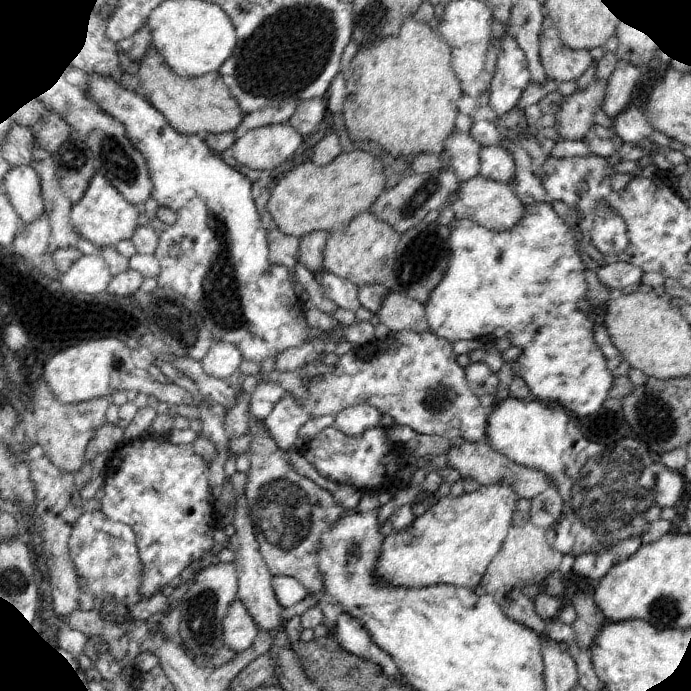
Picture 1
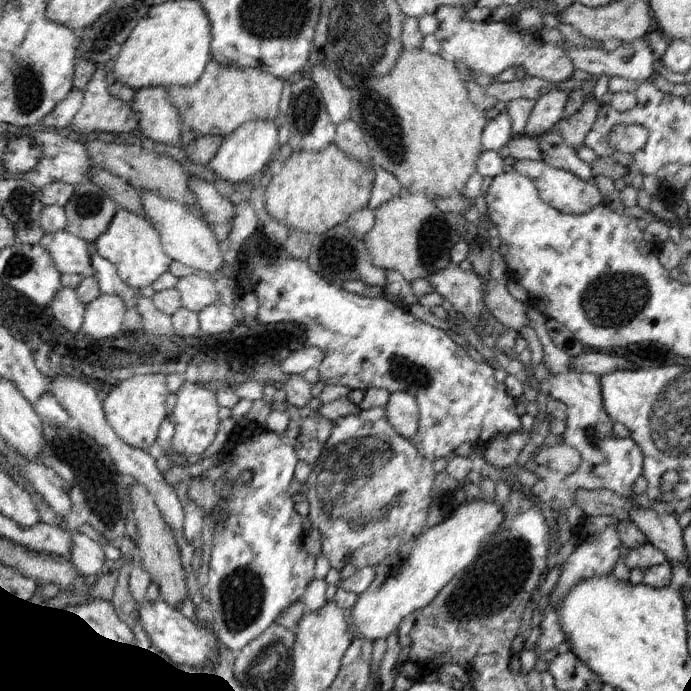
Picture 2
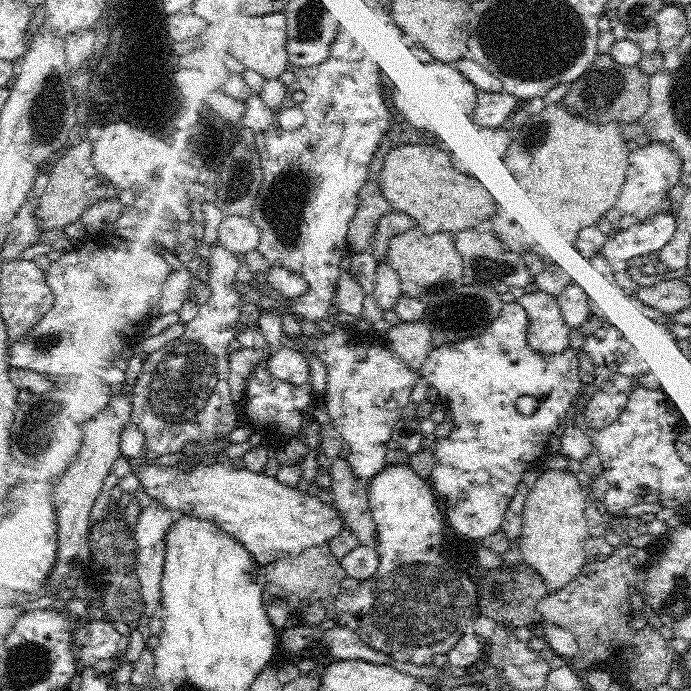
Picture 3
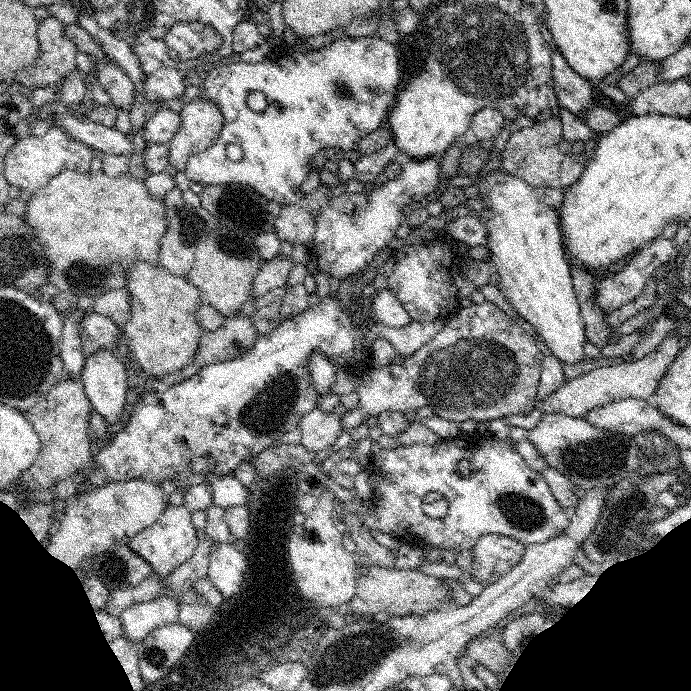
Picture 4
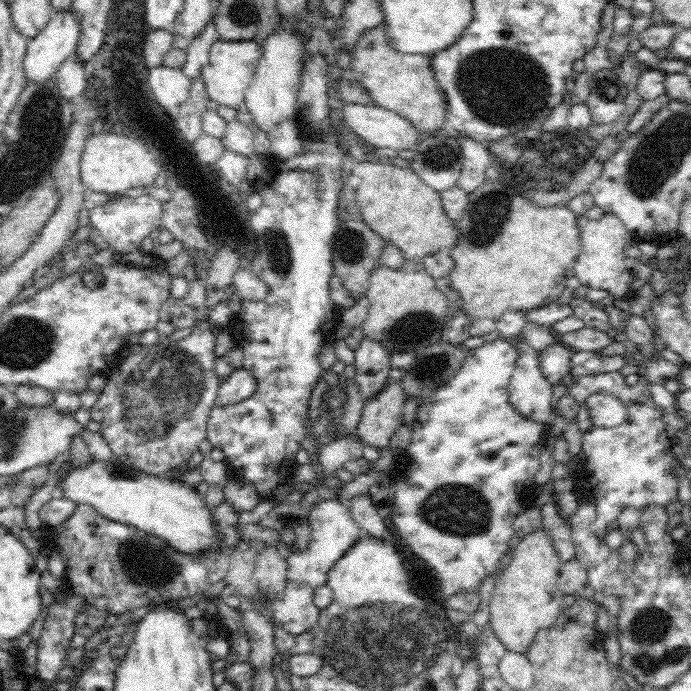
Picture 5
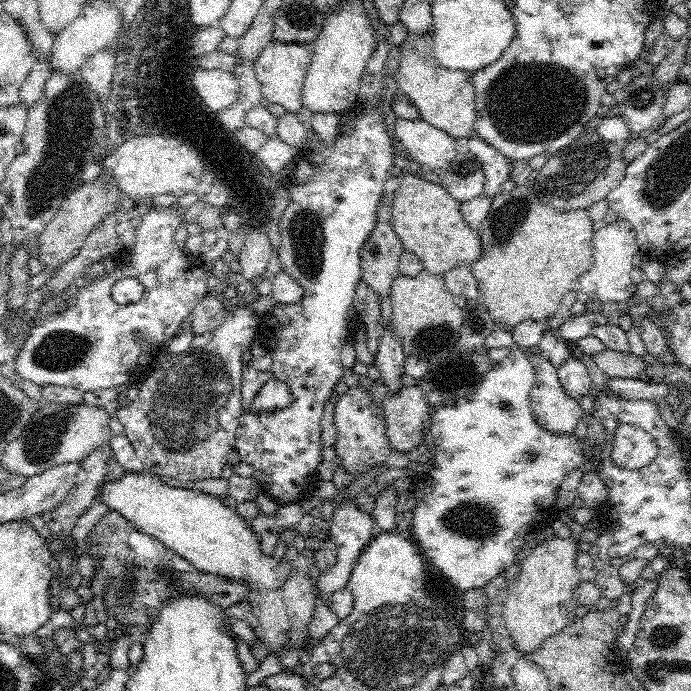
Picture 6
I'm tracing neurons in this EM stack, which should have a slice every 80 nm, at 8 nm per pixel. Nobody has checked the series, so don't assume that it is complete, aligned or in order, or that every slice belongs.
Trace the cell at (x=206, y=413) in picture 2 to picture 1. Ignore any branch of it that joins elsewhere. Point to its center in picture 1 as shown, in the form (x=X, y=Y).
(x=161, y=490)

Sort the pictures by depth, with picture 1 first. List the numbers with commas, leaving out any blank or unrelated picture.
1, 3, 4, 6, 5, 2

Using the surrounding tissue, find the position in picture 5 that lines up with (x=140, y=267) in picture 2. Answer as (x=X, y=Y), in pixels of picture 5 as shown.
(x=219, y=87)

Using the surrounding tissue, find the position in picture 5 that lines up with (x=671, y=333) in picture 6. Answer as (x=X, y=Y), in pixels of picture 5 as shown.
(x=656, y=312)

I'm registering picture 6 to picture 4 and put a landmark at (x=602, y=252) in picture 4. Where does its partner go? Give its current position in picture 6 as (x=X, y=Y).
(x=169, y=595)

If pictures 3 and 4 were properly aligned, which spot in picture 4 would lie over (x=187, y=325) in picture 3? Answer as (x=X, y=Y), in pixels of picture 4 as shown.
(x=419, y=407)

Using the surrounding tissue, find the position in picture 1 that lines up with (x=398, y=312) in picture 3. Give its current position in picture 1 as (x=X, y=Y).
(x=376, y=308)

